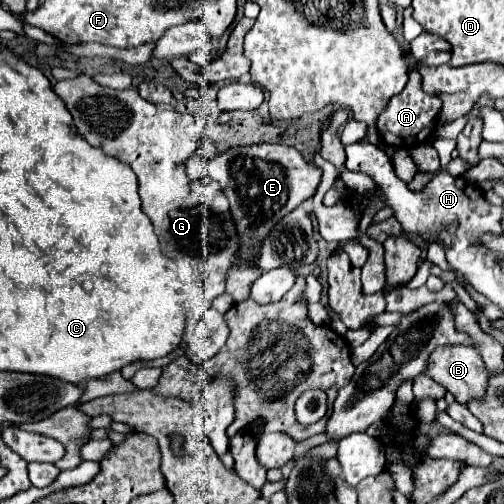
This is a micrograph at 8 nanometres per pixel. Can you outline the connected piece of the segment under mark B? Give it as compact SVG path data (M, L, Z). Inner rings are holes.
M438 346L428 358L426 374L452 392L462 404L484 396L488 374L480 354L472 346Z

